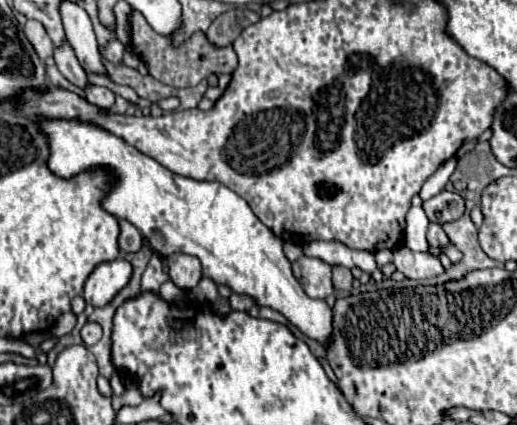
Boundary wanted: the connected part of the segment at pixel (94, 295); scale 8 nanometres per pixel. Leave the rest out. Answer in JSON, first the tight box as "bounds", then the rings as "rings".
{"bounds":[84,257,132,307],"rings":[[[118,257],[114,261],[100,263],[88,277],[84,285],[84,299],[94,307],[108,305],[130,281],[132,265]]]}

